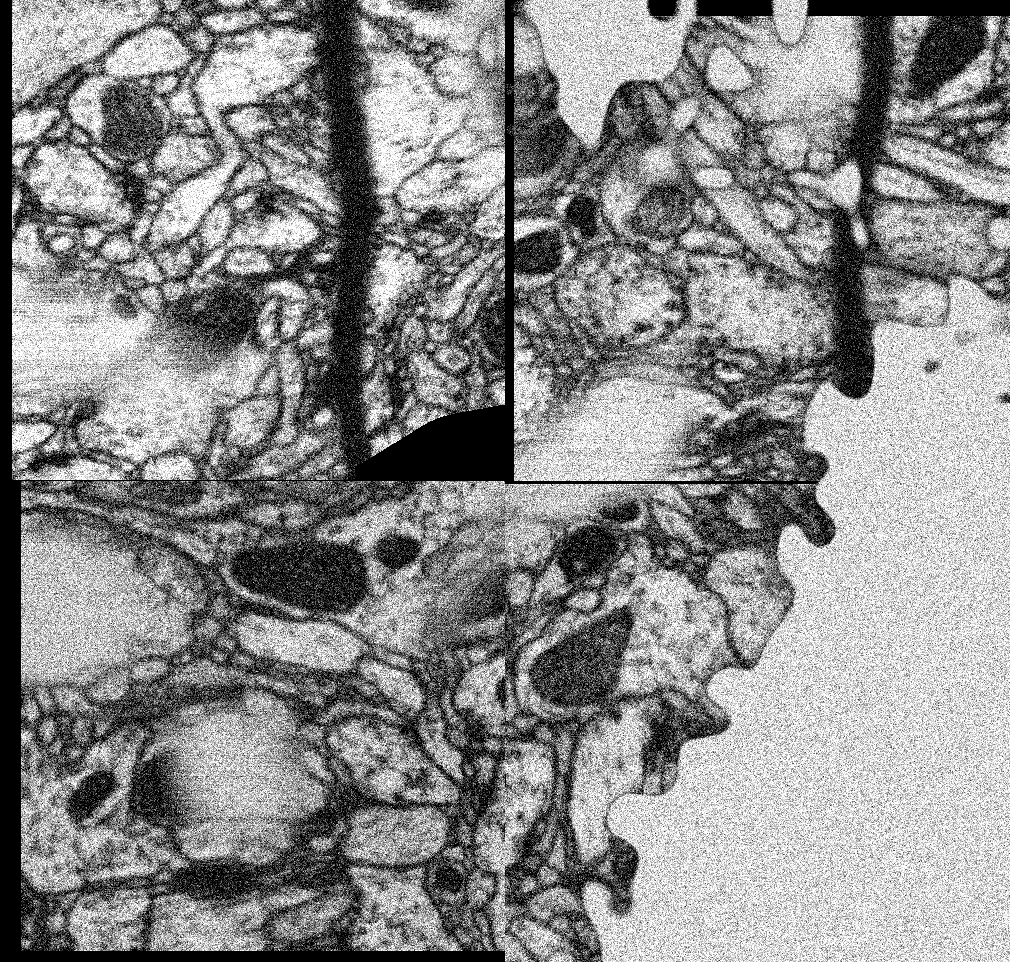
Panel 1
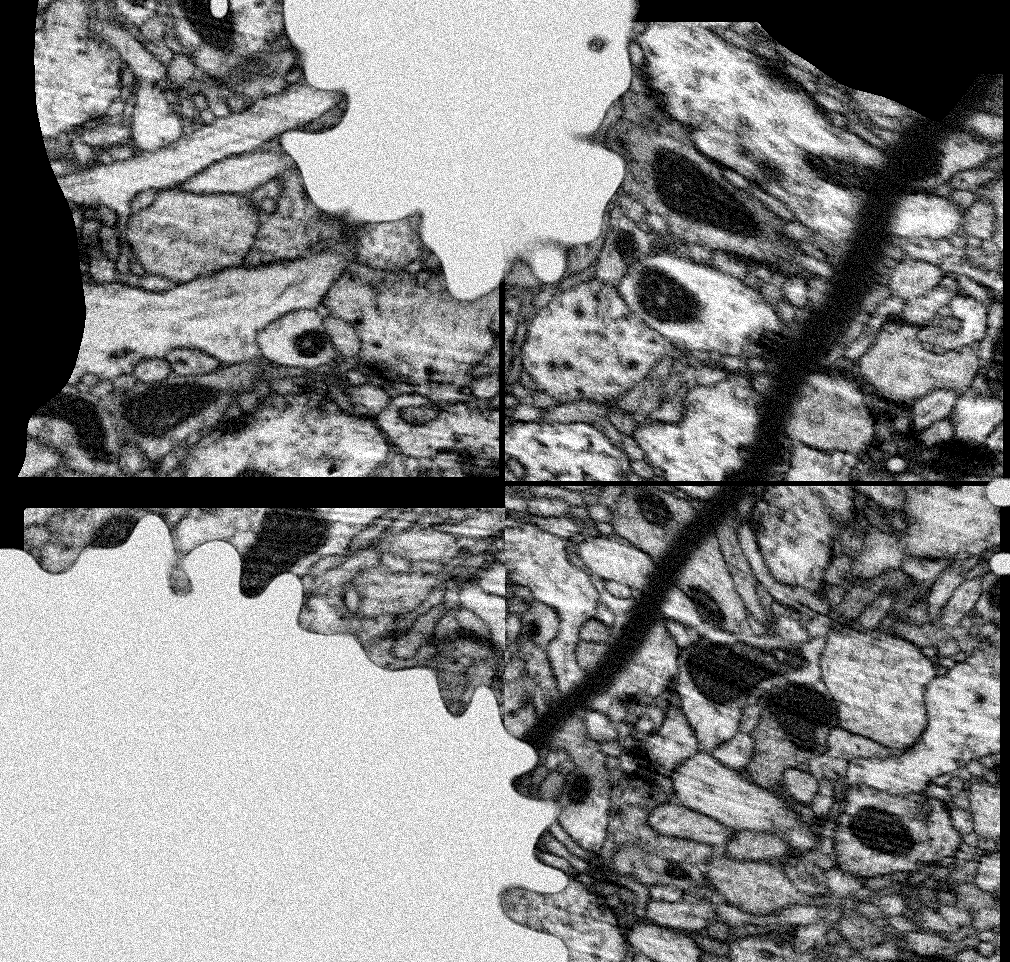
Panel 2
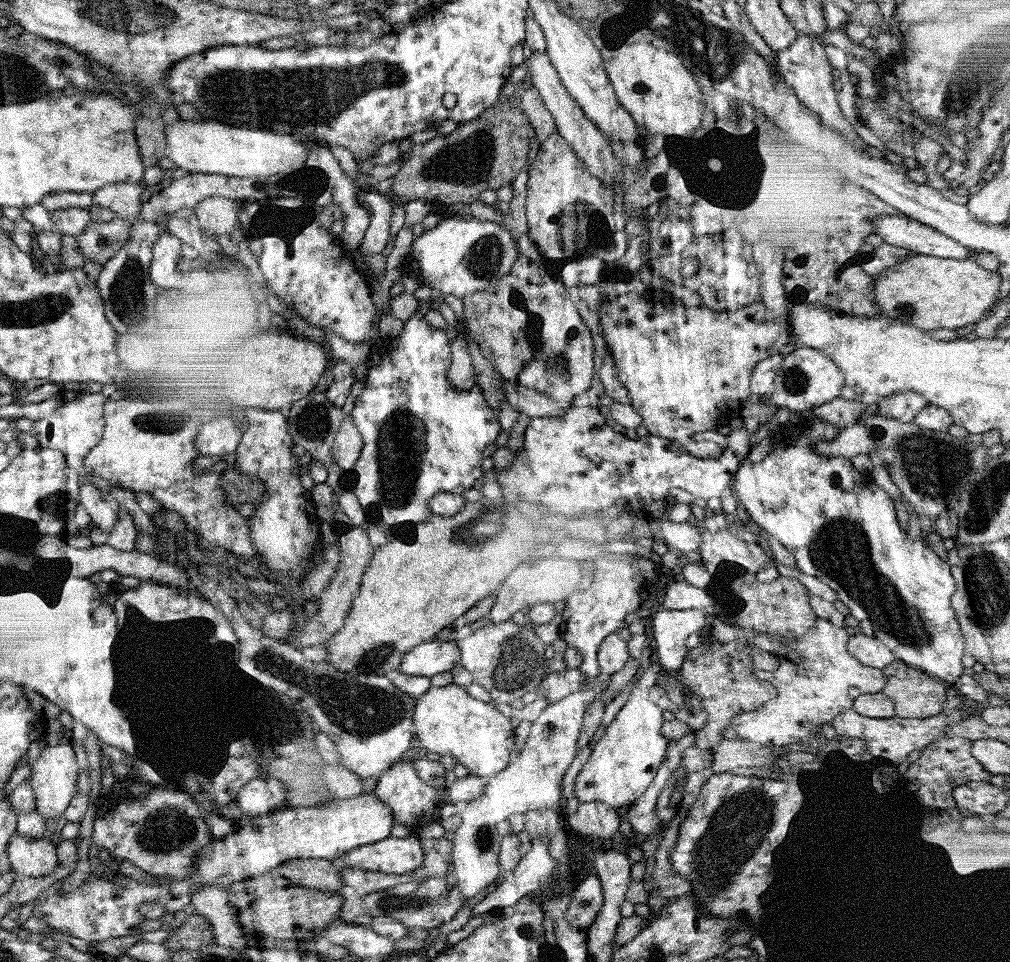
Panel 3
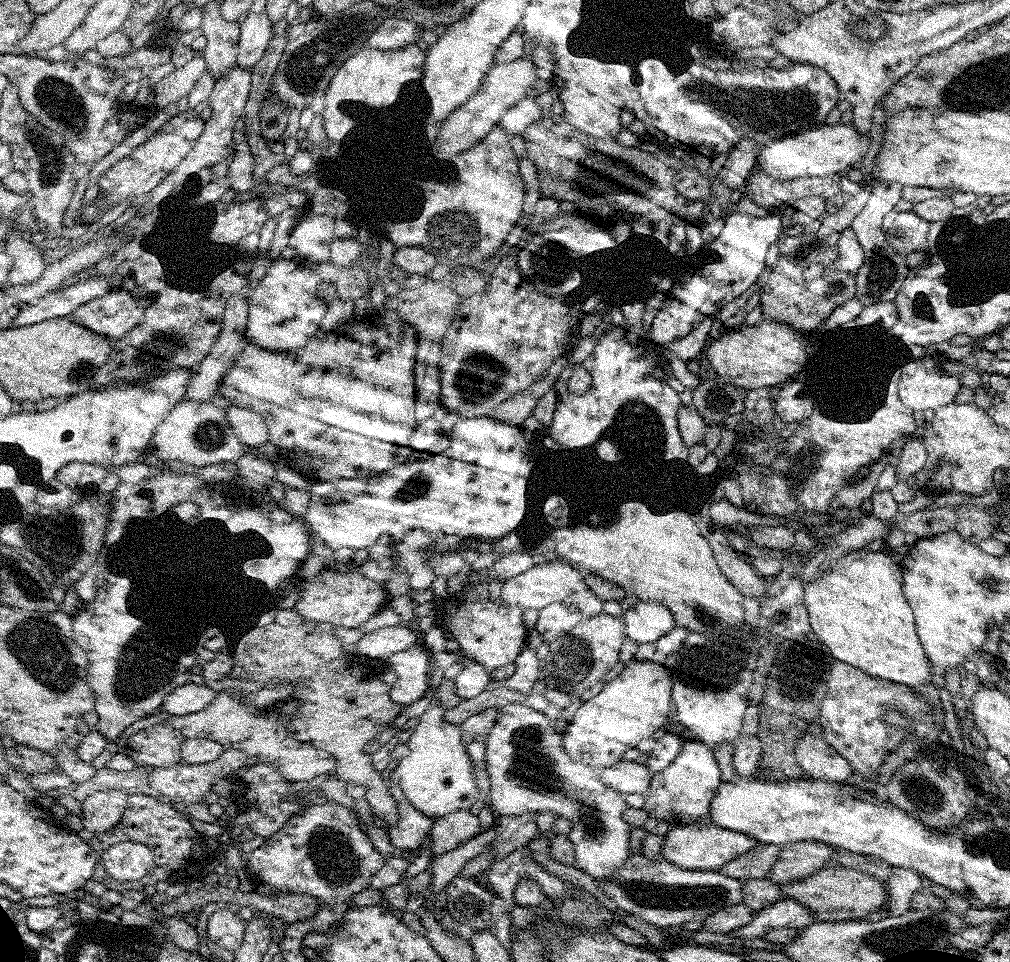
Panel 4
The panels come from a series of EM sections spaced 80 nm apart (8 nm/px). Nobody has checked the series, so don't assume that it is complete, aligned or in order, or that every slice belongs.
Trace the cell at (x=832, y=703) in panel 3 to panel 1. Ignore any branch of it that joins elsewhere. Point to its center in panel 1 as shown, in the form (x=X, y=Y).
(x=388, y=131)

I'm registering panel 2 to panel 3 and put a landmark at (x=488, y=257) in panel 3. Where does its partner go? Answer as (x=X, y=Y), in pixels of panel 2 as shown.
(x=646, y=291)

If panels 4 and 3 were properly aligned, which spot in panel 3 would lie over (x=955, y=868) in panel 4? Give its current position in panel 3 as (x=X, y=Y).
(x=157, y=903)

